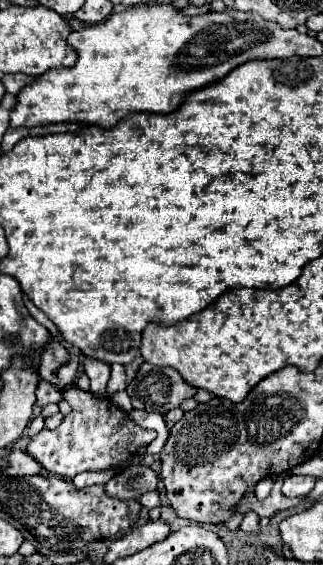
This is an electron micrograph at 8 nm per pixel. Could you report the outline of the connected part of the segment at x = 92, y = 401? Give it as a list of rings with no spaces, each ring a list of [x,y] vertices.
[[[74,387],[64,389],[62,395],[72,407],[72,413],[66,415],[54,431],[48,429],[40,431],[28,443],[28,453],[36,461],[40,461],[42,467],[50,473],[72,479],[80,471],[102,471],[118,467],[120,463],[126,463],[140,447],[150,445],[156,439],[156,431],[136,425],[126,415],[126,411],[118,409],[118,419],[116,419],[116,407],[112,403],[106,403],[108,399],[100,399],[90,391]]]

